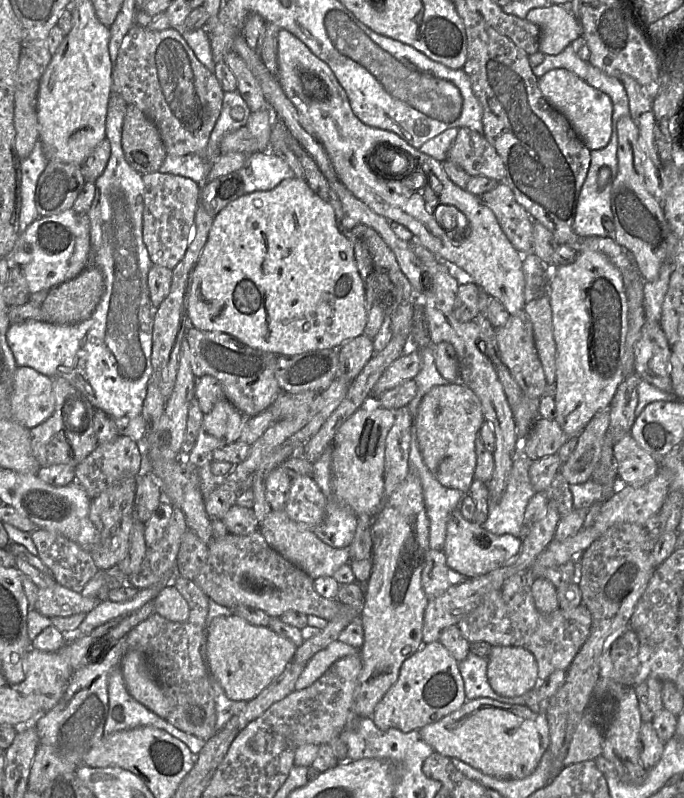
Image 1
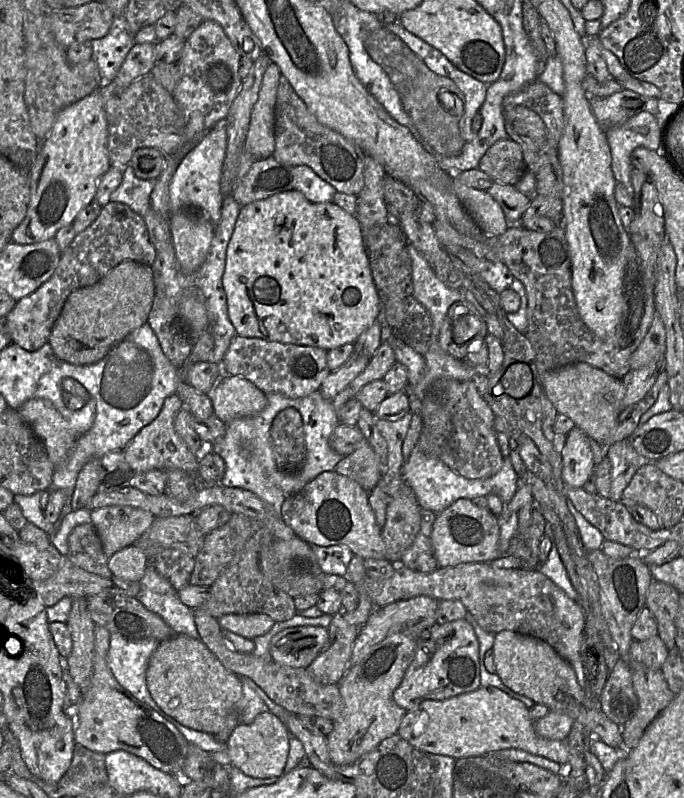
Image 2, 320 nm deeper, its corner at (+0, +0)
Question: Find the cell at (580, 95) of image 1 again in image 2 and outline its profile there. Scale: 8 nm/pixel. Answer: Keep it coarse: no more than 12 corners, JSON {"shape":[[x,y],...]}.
{"shape":[[623,89],[590,97],[604,130],[641,111],[656,116],[659,99]]}

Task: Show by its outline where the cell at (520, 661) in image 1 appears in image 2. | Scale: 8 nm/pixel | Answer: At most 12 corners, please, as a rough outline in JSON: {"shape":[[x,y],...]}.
{"shape":[[495,634],[505,686],[569,715],[593,738],[623,747],[622,726],[587,696],[572,665],[547,642]]}

